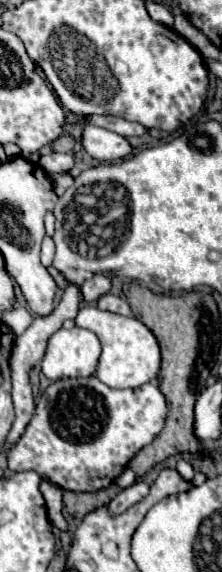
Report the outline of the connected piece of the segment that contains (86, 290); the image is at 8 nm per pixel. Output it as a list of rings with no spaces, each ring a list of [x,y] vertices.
[[[94,275],[82,285],[82,295],[88,303],[92,303],[102,295],[106,295],[110,289],[112,289],[112,279],[108,275]]]

